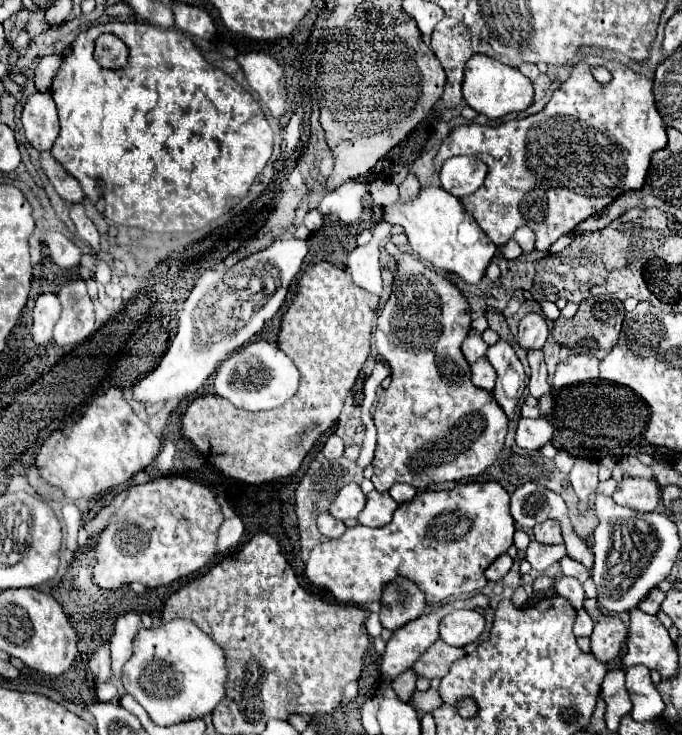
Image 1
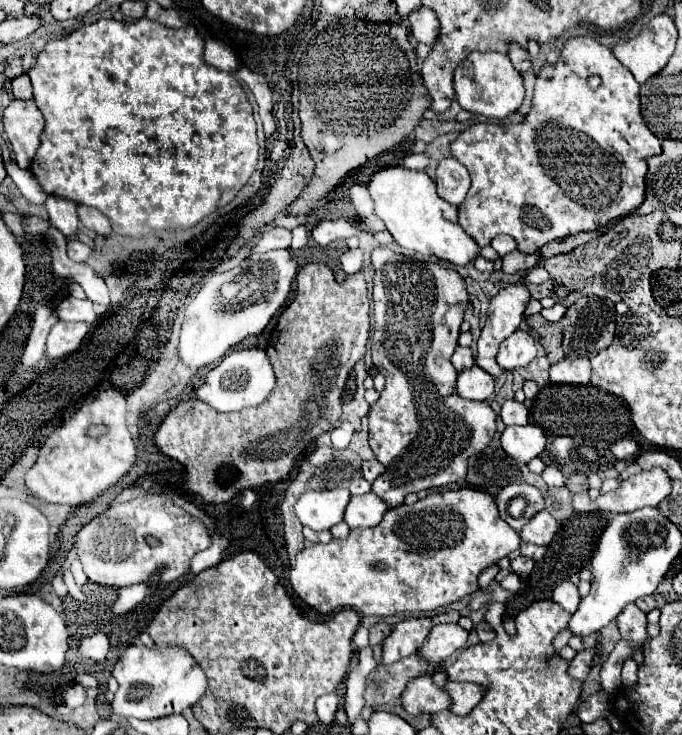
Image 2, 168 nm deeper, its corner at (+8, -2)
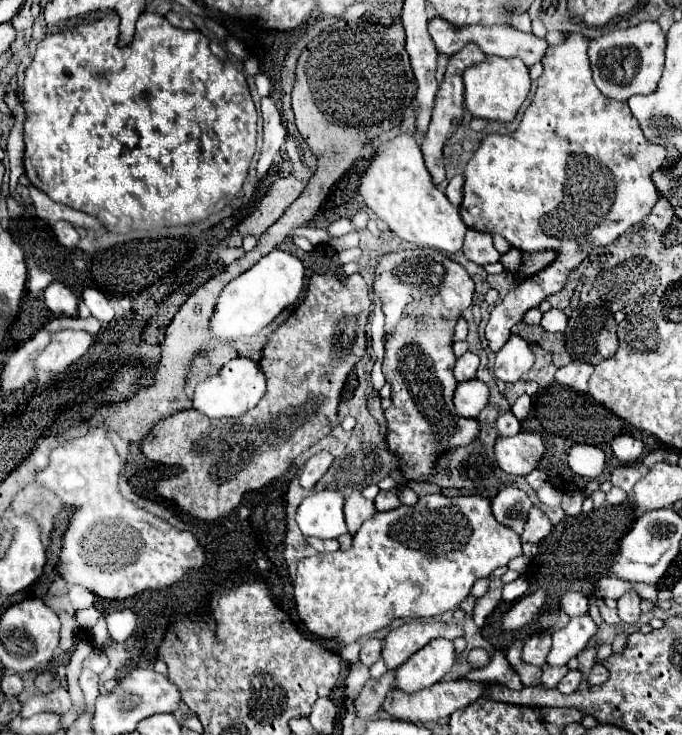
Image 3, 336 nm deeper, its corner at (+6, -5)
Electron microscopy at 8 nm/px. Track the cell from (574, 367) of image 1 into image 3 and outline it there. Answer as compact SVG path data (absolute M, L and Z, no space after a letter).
M572 361L570 365L556 371L556 381L570 387L572 391L582 393L588 389L588 379L592 373L594 373L594 365L582 363L582 361Z

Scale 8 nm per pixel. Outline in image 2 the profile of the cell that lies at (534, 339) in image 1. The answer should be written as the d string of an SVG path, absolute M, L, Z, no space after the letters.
M516 330L512 332L498 350L496 362L504 368L504 370L516 370L520 366L526 366L528 362L532 362L536 358L536 344L534 338L524 332L524 330Z

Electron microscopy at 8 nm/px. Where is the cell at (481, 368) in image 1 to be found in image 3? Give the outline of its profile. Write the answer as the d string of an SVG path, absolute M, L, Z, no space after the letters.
M470 379L466 383L458 383L454 393L456 413L462 417L476 417L488 403L490 387L480 379Z

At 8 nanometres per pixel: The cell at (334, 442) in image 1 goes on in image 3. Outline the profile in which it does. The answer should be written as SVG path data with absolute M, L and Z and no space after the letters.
M320 451L320 453L316 453L316 455L312 455L308 461L306 461L306 465L304 465L304 469L302 469L302 475L300 475L300 483L302 483L302 487L312 487L312 485L316 485L316 481L328 471L328 467L332 465L332 455L328 453L328 451Z

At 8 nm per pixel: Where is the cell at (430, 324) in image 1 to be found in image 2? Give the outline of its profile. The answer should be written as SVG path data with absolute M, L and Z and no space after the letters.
M388 248L372 250L370 260L376 272L372 288L374 336L370 348L374 366L386 378L386 388L380 394L380 400L370 406L370 448L386 466L386 472L374 480L372 492L390 508L396 508L404 504L404 498L410 492L464 482L468 458L482 452L496 432L496 414L486 402L460 400L460 396L456 396L458 372L452 366L450 356L456 348L460 324L468 306L468 292L462 276L456 270L442 268L436 262L410 262Z

